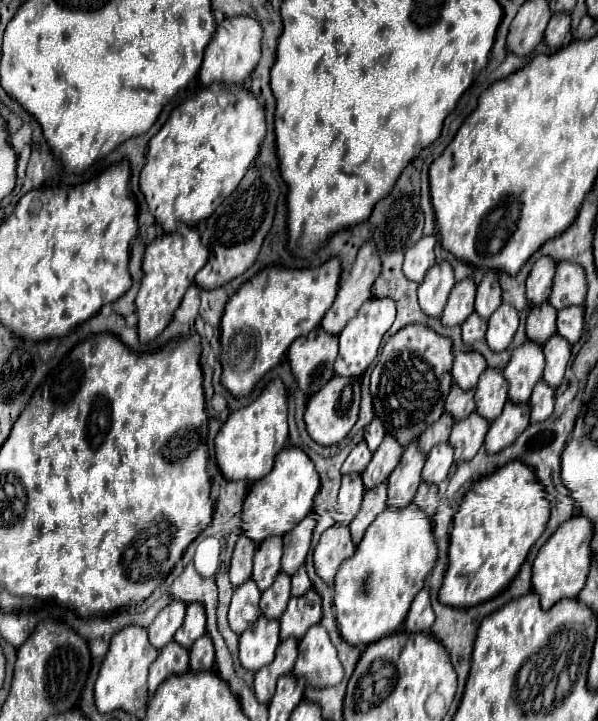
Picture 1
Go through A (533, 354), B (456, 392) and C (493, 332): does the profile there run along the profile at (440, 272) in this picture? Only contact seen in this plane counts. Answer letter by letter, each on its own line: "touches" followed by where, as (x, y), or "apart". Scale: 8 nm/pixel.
A: apart
B: apart
C: apart

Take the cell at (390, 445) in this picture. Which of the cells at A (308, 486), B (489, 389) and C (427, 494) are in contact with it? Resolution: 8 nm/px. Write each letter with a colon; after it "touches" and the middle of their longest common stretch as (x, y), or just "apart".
A: apart
B: apart
C: apart

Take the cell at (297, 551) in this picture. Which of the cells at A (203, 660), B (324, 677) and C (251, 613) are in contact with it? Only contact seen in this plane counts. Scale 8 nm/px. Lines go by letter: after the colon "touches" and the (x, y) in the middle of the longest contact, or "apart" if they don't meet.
A: apart
B: apart
C: apart

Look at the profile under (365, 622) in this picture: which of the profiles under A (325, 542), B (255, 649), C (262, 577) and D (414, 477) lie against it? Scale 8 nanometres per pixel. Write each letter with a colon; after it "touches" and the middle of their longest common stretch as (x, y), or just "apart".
A: touches (345, 560)
B: apart
C: apart
D: touches (401, 506)

